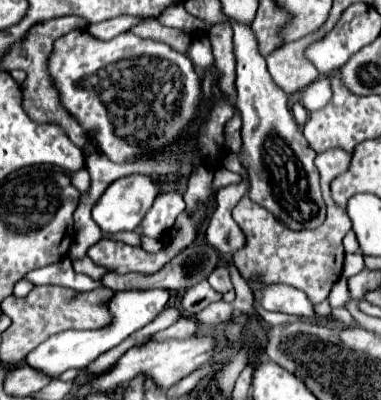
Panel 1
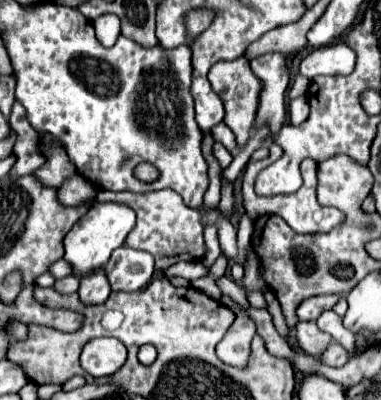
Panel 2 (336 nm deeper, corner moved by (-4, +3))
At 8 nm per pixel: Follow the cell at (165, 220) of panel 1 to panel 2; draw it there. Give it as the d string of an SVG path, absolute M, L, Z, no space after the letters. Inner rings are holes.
M122 246L104 268L112 292L132 292L144 288L154 274L154 258L142 250Z

